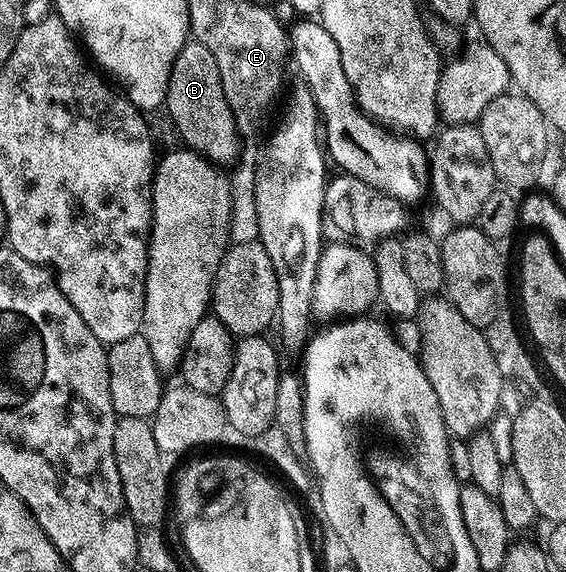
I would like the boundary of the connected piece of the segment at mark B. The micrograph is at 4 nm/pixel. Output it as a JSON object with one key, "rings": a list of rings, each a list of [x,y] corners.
{"rings":[[[188,41],[181,53],[177,53],[177,61],[171,66],[165,111],[171,114],[171,123],[176,133],[187,142],[184,144],[204,159],[215,165],[224,165],[234,164],[240,158],[241,136],[229,109],[229,101],[223,96],[217,61],[213,61],[213,53],[205,49],[205,45]]]}

